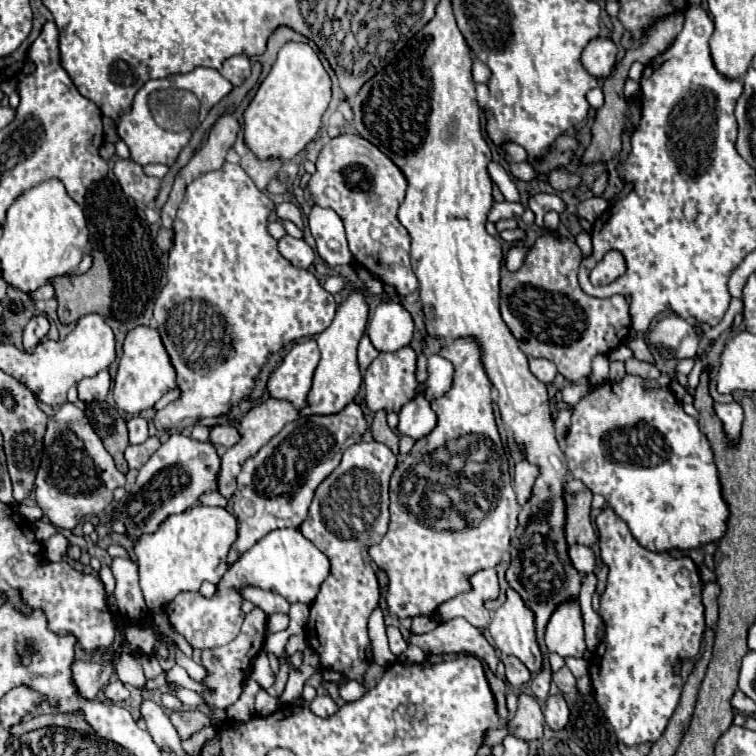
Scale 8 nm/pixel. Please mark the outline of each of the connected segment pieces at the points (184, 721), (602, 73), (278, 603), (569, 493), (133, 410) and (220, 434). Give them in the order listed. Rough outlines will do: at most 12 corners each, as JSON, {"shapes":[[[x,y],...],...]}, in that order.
{"shapes":[[[179,710],[169,718],[183,740],[213,724],[201,710]],[[595,38],[581,64],[591,76],[607,78],[615,66],[613,40]],[[253,586],[239,588],[243,600],[261,606],[265,614],[287,613],[289,602]],[[575,478],[565,484],[567,544],[593,546],[593,492]],[[133,328],[113,382],[137,416],[177,388],[161,336]],[[215,426],[209,442],[231,448],[239,436],[233,426]]]}

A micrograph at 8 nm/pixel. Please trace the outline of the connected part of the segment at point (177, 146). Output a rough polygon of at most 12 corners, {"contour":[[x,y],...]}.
{"contour":[[213,68],[149,80],[117,134],[171,166],[231,92]]}

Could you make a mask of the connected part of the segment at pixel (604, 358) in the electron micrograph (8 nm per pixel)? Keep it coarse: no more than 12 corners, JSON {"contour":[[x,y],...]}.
{"contour":[[607,354],[592,360],[589,381],[593,386],[609,381],[610,362]]}

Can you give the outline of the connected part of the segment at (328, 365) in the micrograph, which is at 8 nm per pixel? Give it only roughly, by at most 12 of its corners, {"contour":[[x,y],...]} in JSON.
{"contour":[[353,288],[315,340],[321,360],[301,414],[341,412],[361,388],[369,304]]}

